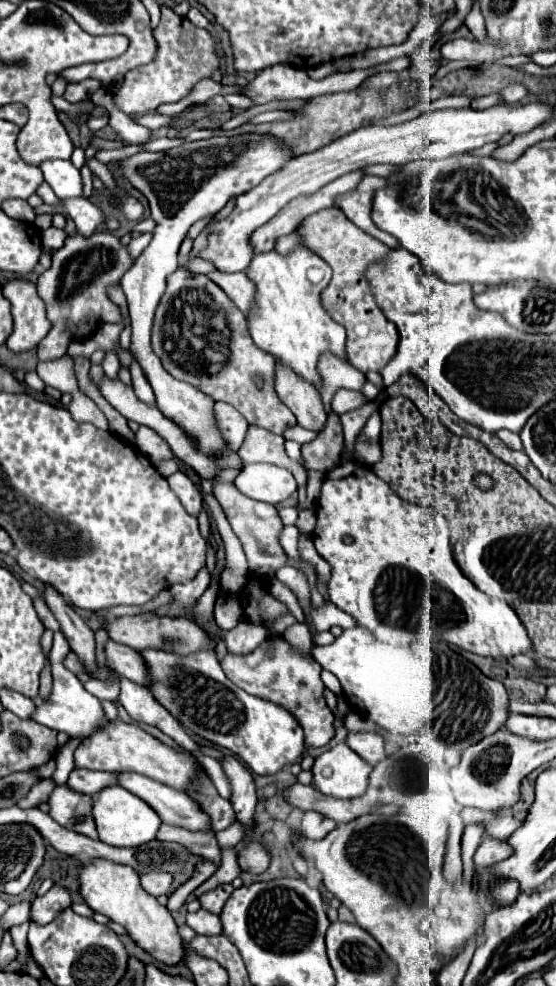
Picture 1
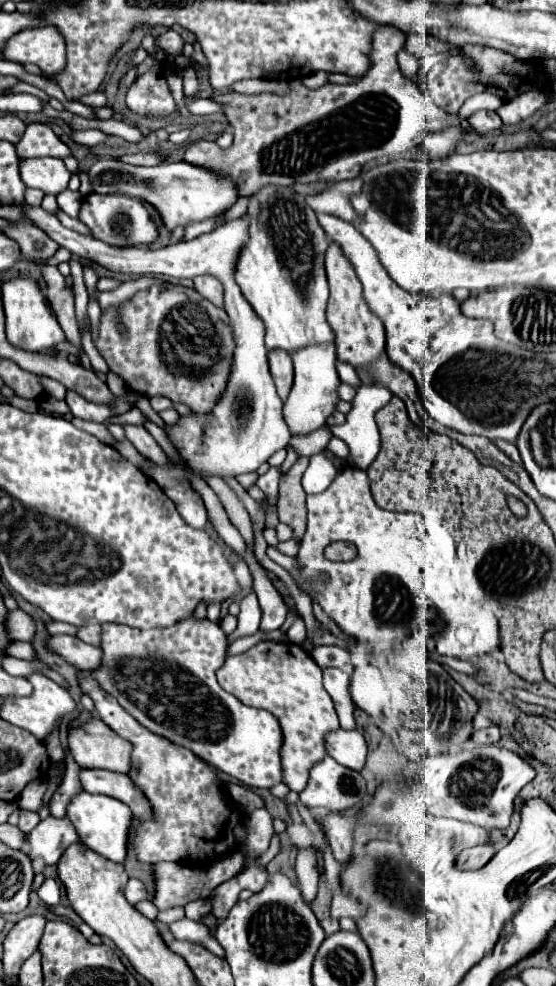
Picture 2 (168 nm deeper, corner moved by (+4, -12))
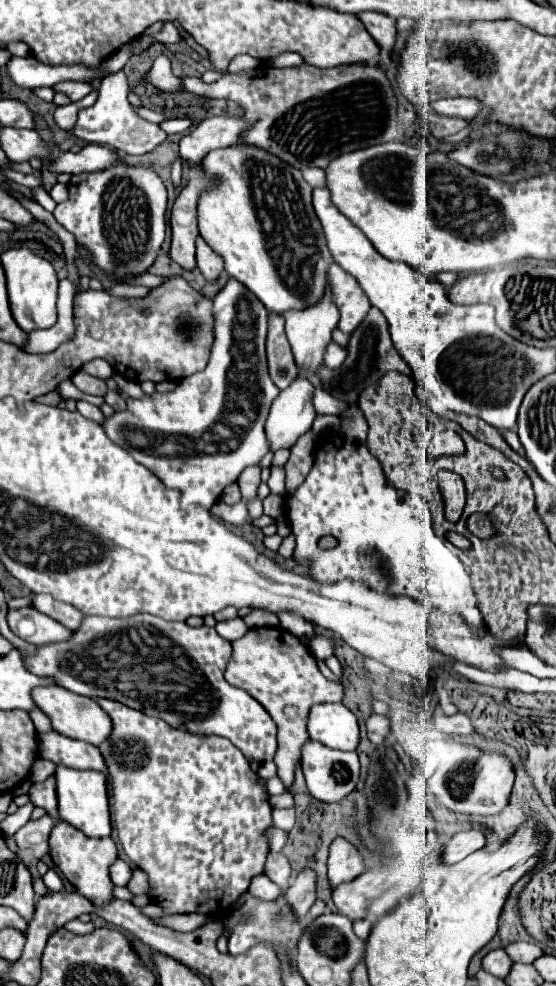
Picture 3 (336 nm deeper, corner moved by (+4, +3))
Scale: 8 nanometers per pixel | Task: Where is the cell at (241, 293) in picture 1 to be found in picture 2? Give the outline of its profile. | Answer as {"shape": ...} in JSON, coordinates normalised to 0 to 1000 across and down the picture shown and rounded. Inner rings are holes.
{"shape":[[[362,279],[354,283],[347,283],[351,287],[351,293],[372,301],[383,309],[390,311],[401,311],[401,289],[387,283],[387,281],[372,281],[372,279]]]}

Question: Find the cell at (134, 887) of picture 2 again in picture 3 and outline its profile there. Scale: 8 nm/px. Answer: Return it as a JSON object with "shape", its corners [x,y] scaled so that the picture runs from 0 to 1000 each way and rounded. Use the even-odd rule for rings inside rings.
{"shape":[[[210,870],[200,878],[196,878],[196,890],[207,899],[225,899],[236,890],[236,880],[228,874],[221,874],[218,870]]]}

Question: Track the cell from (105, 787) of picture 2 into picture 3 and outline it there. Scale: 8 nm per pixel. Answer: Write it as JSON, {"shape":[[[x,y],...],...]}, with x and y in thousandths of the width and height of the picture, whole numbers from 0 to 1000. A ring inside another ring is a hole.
{"shape":[[[106,742],[67,744],[67,759],[74,769],[92,771],[99,775],[117,775],[124,779],[142,781],[192,781],[174,757],[146,751],[128,751]]]}

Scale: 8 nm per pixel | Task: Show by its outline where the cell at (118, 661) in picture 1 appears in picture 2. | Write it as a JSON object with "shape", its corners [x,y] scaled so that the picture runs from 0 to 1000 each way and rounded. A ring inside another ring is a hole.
{"shape":[[[95,644],[88,656],[138,678],[171,681],[182,674],[182,656],[146,652],[146,648],[131,644]]]}

